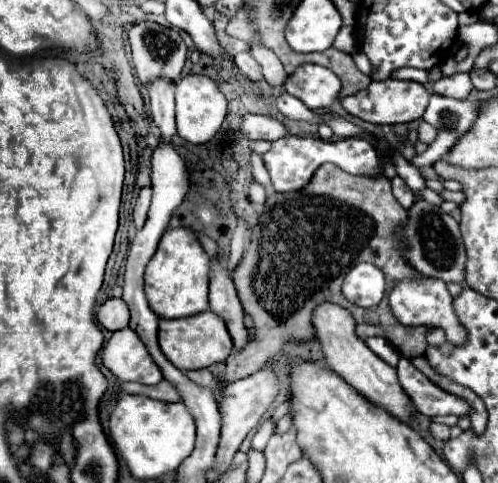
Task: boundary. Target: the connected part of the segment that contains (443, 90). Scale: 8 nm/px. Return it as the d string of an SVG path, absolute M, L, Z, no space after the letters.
M467 72L443 76L439 82L433 84L433 92L443 94L443 96L451 96L451 98L457 98L457 100L465 100L471 90L473 90L473 84L471 84L471 78L469 78Z

